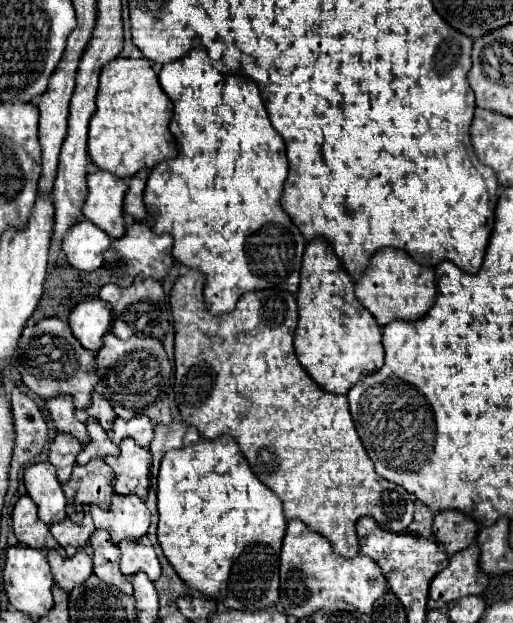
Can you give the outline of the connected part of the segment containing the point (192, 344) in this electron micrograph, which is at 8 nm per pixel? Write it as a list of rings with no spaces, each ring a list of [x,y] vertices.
[[[190,269],[186,275],[178,277],[172,291],[170,291],[170,307],[172,307],[172,315],[174,315],[174,329],[176,329],[176,387],[174,387],[174,393],[176,393],[176,405],[180,409],[180,415],[182,419],[188,423],[188,425],[194,425],[204,439],[216,439],[224,433],[232,435],[238,445],[240,445],[240,451],[244,453],[244,457],[248,459],[252,471],[256,473],[256,477],[266,483],[284,503],[284,515],[286,519],[300,519],[304,521],[312,531],[324,535],[330,539],[332,547],[336,553],[340,553],[342,557],[354,557],[358,553],[358,535],[356,535],[356,521],[362,517],[362,515],[368,515],[372,517],[374,521],[378,521],[378,525],[386,531],[392,531],[392,533],[402,533],[408,529],[408,525],[412,523],[414,519],[414,499],[412,495],[408,495],[404,491],[404,487],[400,485],[394,485],[390,483],[388,479],[384,481],[380,475],[374,473],[374,467],[372,467],[372,461],[368,459],[368,453],[364,451],[364,445],[356,433],[356,427],[354,427],[354,421],[350,417],[350,411],[348,411],[348,399],[346,395],[336,395],[336,393],[328,393],[324,391],[322,387],[318,387],[310,375],[300,367],[296,355],[294,355],[294,329],[296,329],[296,323],[298,323],[298,305],[296,305],[296,297],[288,291],[278,291],[278,289],[260,289],[260,291],[250,291],[246,295],[242,295],[234,307],[234,311],[230,313],[224,313],[224,315],[212,315],[206,305],[204,305],[204,285],[206,285],[206,277],[196,271],[196,269]]]

